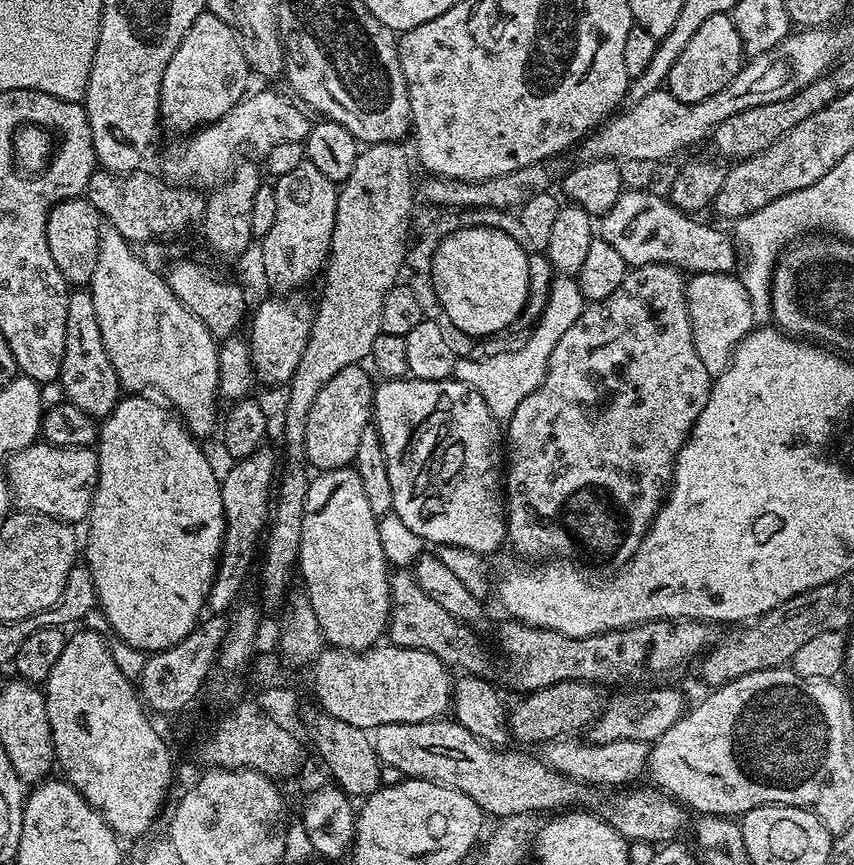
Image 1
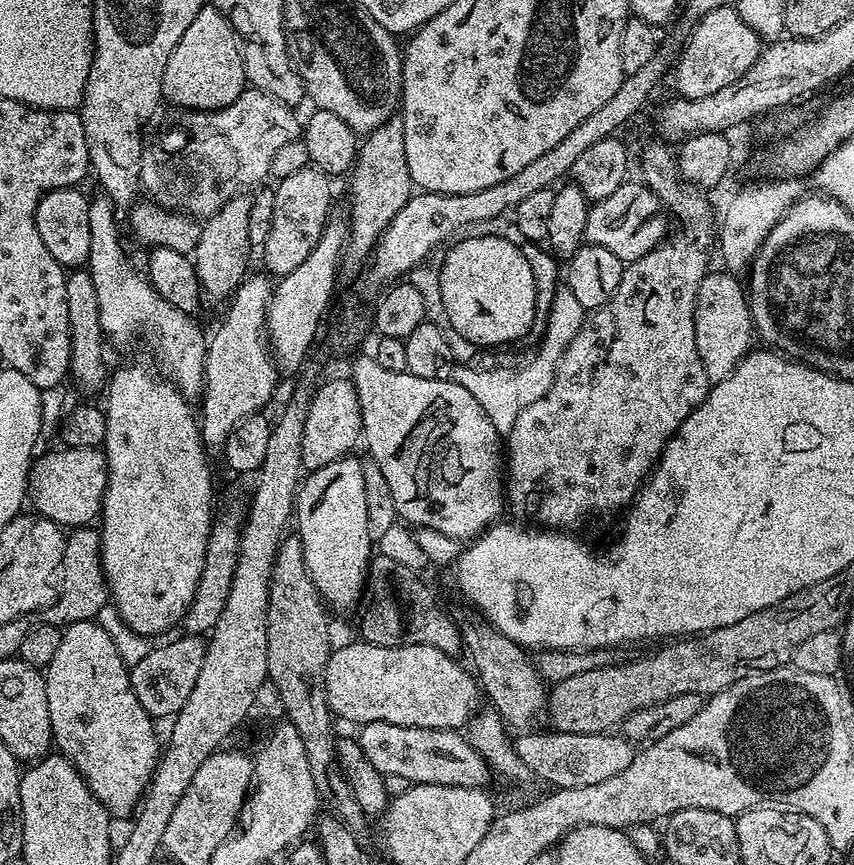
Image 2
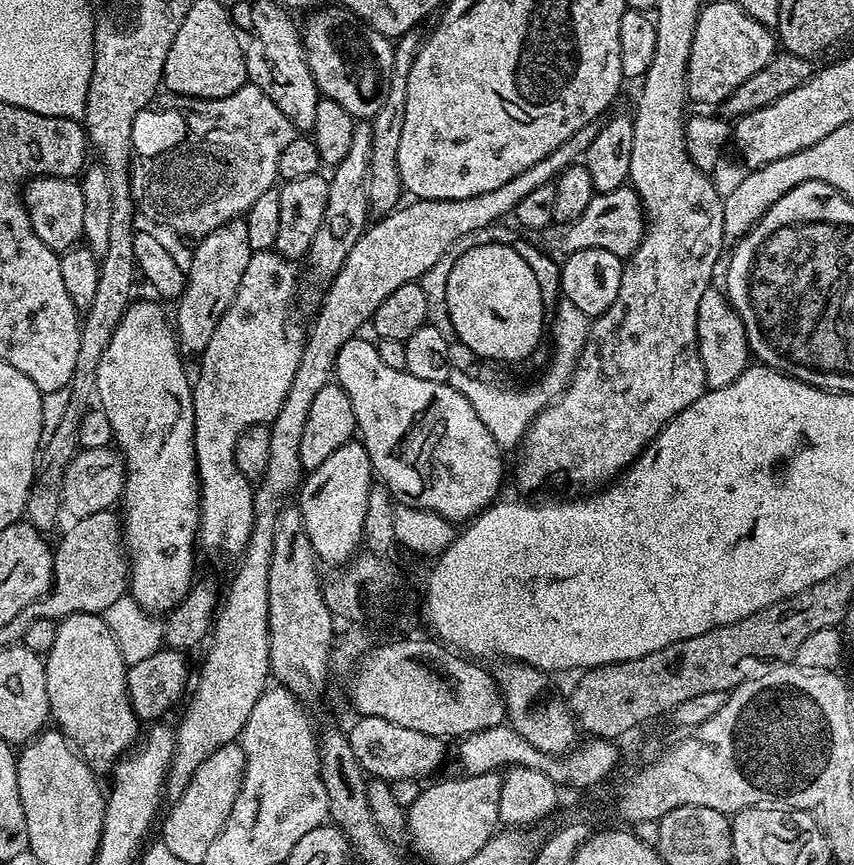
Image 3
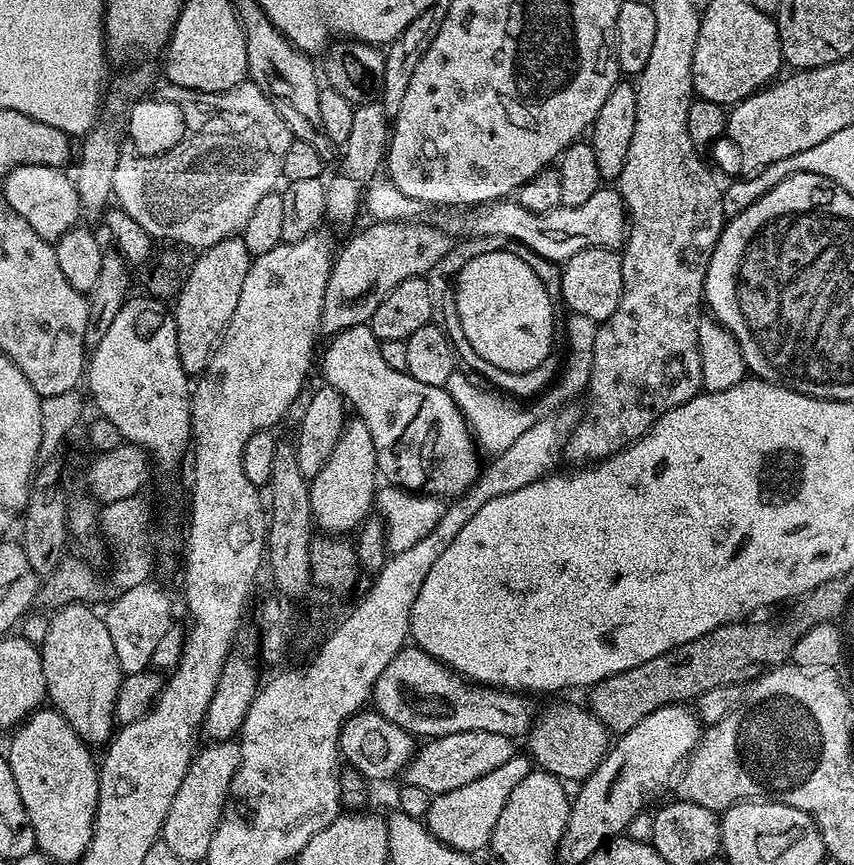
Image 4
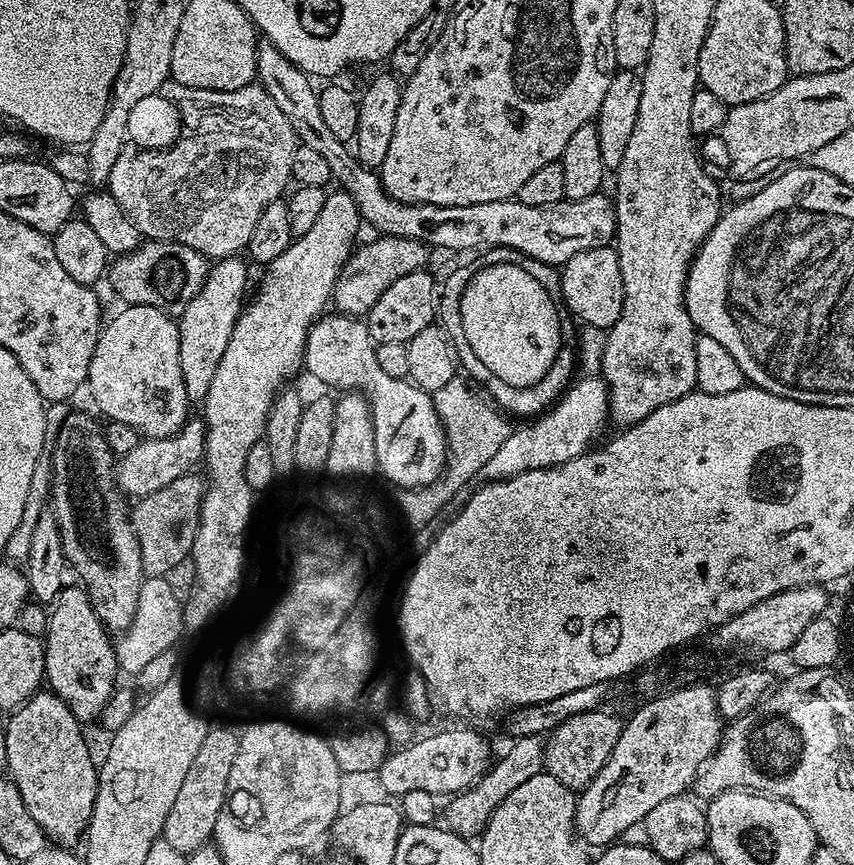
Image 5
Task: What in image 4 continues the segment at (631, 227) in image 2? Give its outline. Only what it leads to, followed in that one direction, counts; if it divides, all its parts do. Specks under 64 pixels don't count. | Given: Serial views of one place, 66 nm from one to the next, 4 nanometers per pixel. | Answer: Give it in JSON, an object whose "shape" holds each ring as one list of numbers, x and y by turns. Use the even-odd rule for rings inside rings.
{"shape":[[601,186,582,206,563,206,546,210,546,214,534,214,522,210,515,199,505,198,491,204,482,204,469,210,444,210,439,223,449,237,456,236,497,236,500,240,513,240,529,248,544,260,569,260,574,254,591,248,623,249,628,238,628,214,624,201,615,187]]}

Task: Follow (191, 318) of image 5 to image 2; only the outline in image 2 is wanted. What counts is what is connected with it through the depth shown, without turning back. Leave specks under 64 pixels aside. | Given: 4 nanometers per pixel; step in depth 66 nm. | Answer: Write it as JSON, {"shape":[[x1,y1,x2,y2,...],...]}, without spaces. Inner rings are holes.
{"shape":[[241,194,230,198,222,210,203,221,201,238,198,240,194,253,196,276,200,279,200,286,205,297,213,296,220,300,231,297,236,287,249,275,248,255,254,252,250,242,250,206,252,196]]}

